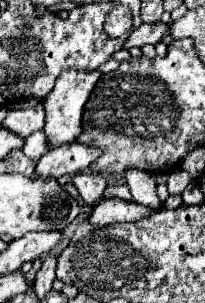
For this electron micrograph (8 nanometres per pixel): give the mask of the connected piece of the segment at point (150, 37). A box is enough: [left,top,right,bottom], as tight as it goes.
[125,21,169,49]

